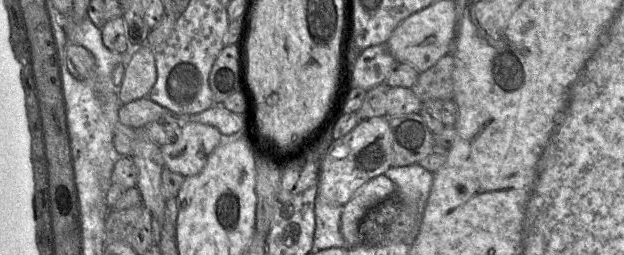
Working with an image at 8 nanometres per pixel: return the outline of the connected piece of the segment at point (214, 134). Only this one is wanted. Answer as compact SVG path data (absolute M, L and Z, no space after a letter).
M204 123L187 124L182 127L177 142L160 146L164 166L185 178L197 175L221 142L222 134L216 127Z

